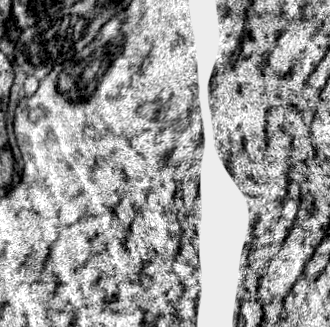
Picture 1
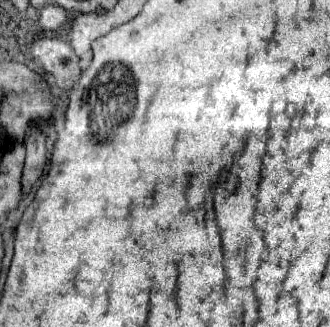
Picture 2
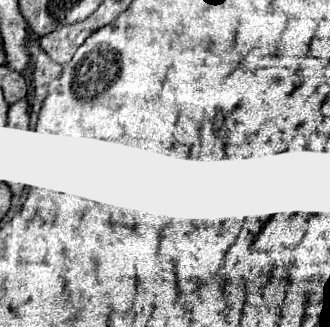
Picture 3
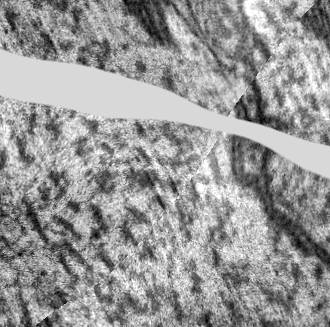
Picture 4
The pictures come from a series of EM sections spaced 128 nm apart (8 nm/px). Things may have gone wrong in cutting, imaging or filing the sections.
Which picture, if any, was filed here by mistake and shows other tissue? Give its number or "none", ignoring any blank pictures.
none

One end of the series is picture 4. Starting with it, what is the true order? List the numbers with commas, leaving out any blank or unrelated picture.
4, 1, 3, 2

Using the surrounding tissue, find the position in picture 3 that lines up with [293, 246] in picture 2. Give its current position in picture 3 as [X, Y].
[265, 290]

